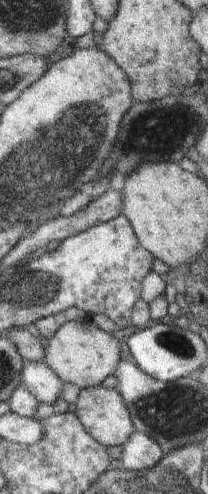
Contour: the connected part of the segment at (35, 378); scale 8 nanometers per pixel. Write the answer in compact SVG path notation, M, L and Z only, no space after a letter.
M42 361L23 362L20 384L41 404L53 404L60 399L64 382Z

